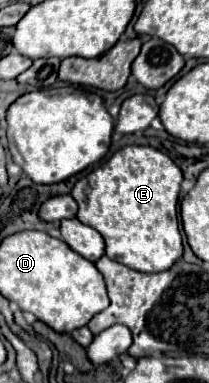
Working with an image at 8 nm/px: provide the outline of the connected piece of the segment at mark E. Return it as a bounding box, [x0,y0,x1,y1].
[69,145,183,273]

